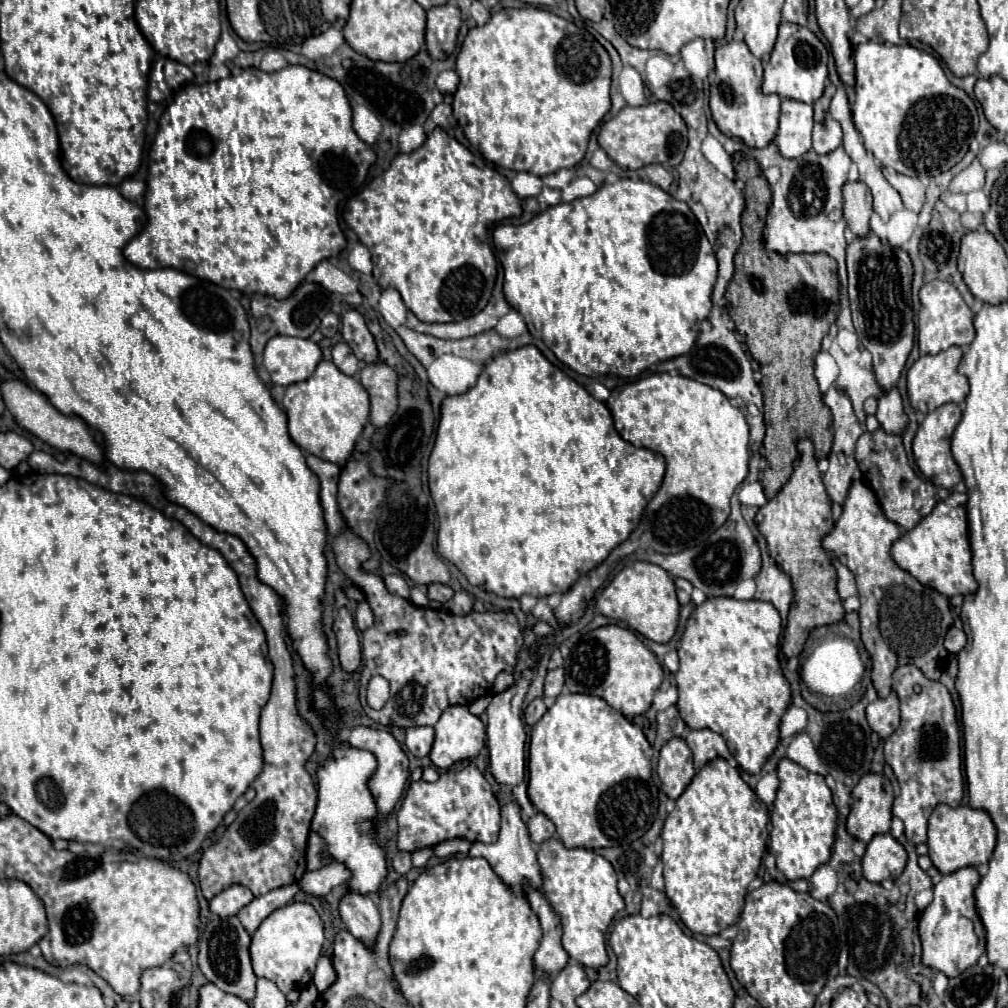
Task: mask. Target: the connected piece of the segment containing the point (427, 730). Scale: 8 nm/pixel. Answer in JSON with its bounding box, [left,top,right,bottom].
[405,727,433,757]

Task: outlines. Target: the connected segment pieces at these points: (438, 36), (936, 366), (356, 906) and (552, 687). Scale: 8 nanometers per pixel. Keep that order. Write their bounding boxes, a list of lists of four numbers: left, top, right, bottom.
[[427,3,461,59],[907,347,969,413],[339,893,381,949],[545,669,563,697]]

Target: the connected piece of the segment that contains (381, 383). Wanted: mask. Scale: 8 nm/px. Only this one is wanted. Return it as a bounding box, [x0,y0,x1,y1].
[359,363,397,427]

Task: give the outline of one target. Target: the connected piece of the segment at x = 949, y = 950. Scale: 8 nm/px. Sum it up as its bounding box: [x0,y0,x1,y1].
[919,867,985,977]

